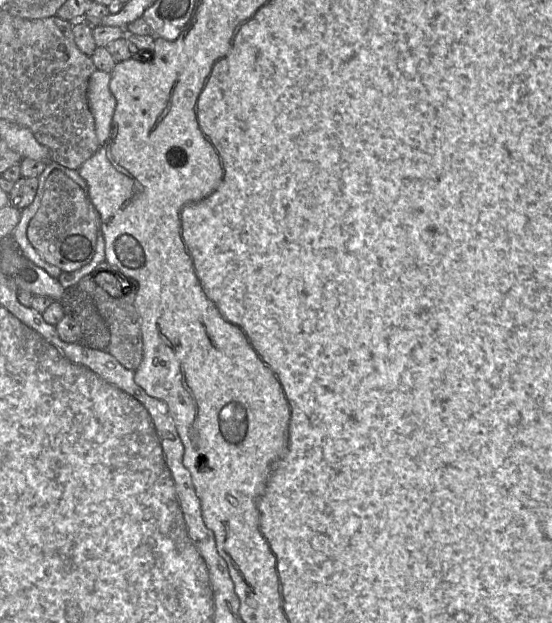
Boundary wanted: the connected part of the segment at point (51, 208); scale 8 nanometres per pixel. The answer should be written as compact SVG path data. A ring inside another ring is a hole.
M51 161L38 177L37 193L41 195L42 202L39 203L41 207L29 224L27 236L45 261L62 271L70 272L87 265L94 257L100 232L100 218L89 195L76 183L76 179L68 178L68 171L74 169Z

